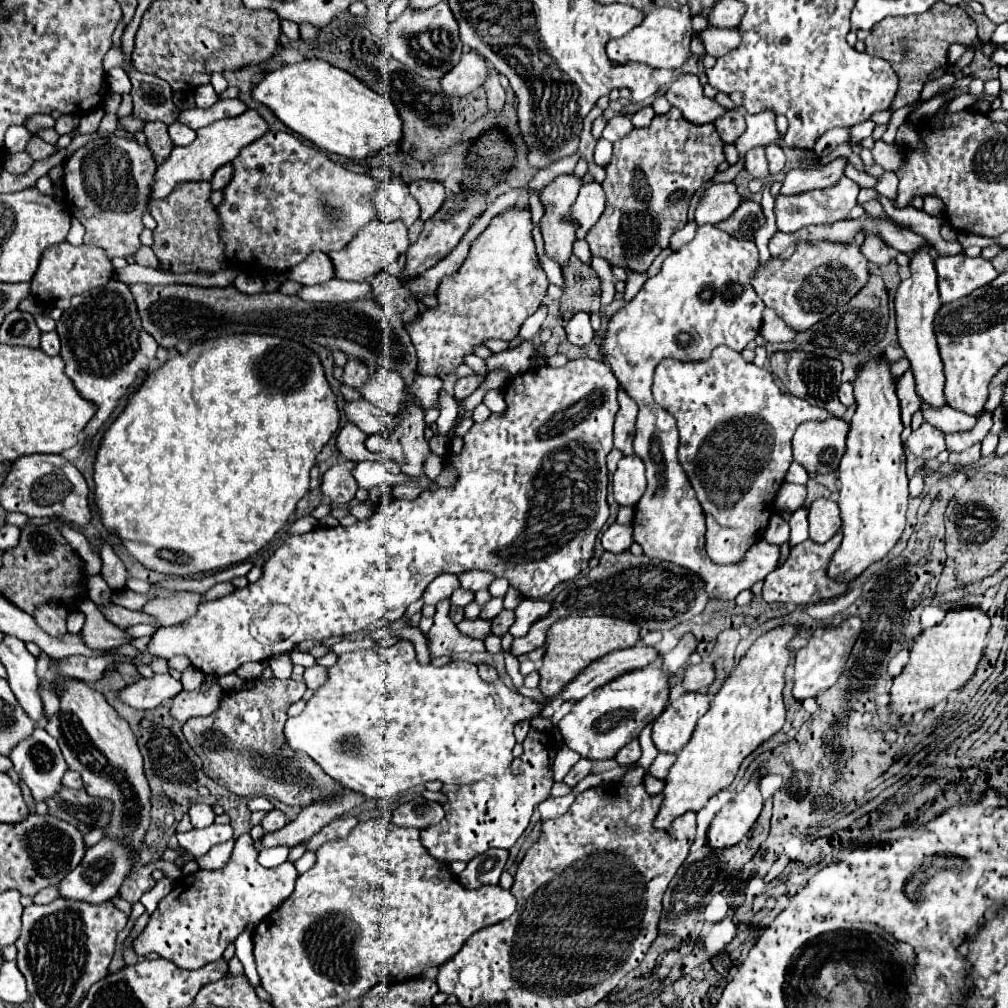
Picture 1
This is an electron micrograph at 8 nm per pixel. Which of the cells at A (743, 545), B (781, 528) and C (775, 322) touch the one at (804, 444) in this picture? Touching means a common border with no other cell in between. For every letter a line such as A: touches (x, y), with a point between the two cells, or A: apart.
A: touches (798, 427)
B: apart
C: apart

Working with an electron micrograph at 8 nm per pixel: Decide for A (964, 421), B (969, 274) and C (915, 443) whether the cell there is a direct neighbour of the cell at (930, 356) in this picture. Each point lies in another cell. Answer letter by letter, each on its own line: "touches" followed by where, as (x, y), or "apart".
A: touches (933, 406)
B: touches (937, 279)
C: apart

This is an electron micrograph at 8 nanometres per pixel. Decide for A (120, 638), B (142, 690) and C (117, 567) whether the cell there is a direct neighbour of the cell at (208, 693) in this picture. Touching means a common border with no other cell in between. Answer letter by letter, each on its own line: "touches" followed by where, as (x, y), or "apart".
A: apart
B: touches (174, 695)
C: apart

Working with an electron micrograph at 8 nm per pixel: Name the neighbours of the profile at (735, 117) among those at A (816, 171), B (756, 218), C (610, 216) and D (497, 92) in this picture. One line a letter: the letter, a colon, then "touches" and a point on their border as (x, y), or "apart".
A: apart
B: apart
C: touches (718, 133)
D: apart

